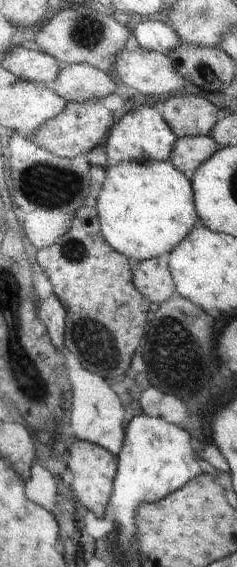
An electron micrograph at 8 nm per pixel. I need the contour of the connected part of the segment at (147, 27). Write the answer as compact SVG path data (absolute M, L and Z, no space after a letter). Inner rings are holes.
M142 18L136 19L132 27L136 39L134 44L151 52L170 57L171 52L175 52L181 46L181 38L169 23Z

